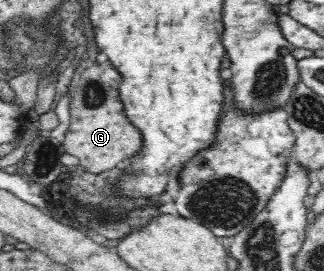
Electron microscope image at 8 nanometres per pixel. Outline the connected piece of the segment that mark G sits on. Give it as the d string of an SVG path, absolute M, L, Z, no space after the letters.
M101 57L84 68L84 72L76 72L76 80L71 83L70 125L62 140L65 153L78 157L82 162L80 166L94 174L112 170L122 160L128 160L142 150L142 134L124 114L124 104L118 92L121 81L118 69L107 58Z

